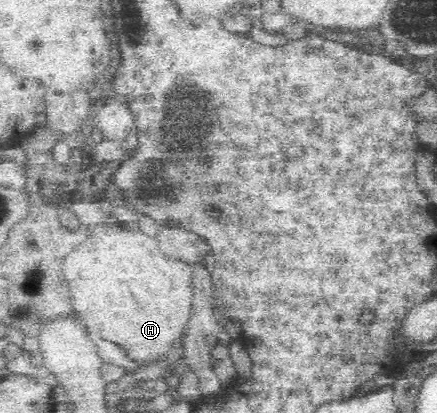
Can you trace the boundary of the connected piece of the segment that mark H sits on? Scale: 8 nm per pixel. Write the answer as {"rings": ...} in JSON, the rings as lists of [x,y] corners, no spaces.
{"rings":[[[97,224],[91,236],[67,254],[63,272],[71,290],[73,310],[87,324],[87,330],[123,346],[133,360],[151,362],[164,358],[171,348],[170,344],[187,328],[193,300],[191,264],[161,254],[157,240],[141,230],[129,230],[123,224]]]}

